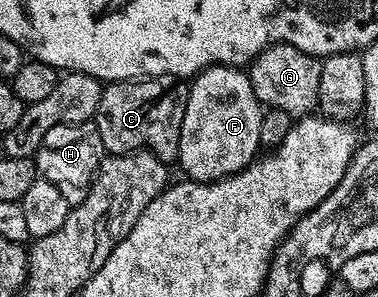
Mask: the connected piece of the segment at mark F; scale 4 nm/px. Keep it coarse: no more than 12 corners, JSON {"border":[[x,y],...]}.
{"border":[[242,68],[189,81],[177,167],[223,180],[263,147]]}

